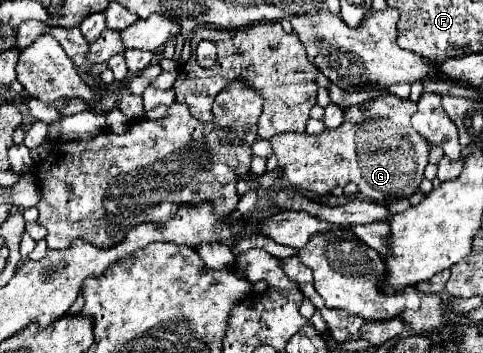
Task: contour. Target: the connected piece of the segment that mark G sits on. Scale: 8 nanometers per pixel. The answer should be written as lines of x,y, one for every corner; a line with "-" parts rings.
385,93
373,101
367,101
363,107
353,105
345,109
345,121
337,129
325,129
319,135
309,135
309,133
273,135
269,143
281,167
275,183
285,183
293,189
305,189
319,195
331,193
333,187
345,187
347,183
355,183
363,195
383,203
387,199
411,197
415,191
419,191
419,183
423,179
423,169
427,165
427,155
429,155
427,139
419,137
419,133
411,127
411,117
415,111
417,105
413,101

